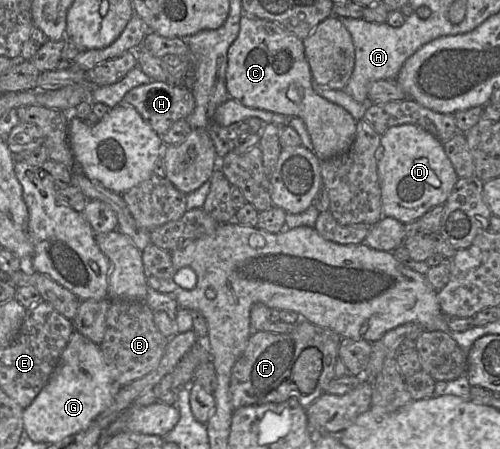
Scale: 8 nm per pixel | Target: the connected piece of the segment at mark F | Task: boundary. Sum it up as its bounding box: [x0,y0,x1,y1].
[230,319,342,410]

